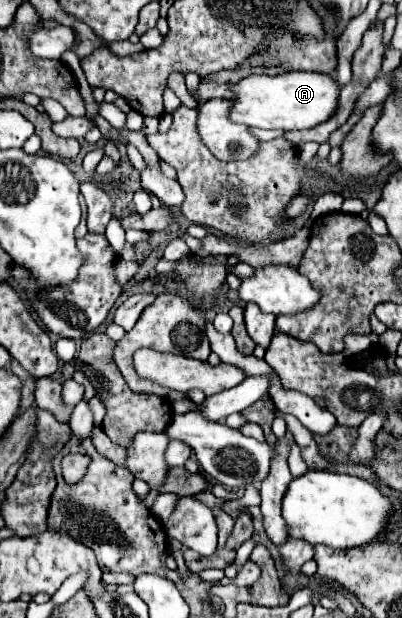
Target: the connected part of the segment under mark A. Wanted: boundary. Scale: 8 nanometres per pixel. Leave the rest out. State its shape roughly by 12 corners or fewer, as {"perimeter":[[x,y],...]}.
{"perimeter":[[293,70],[233,86],[231,120],[309,130],[335,114],[333,76]]}

